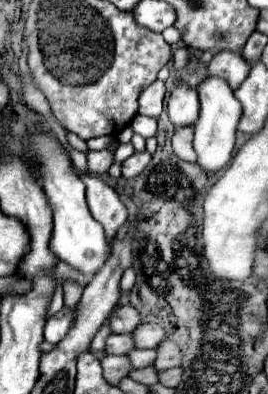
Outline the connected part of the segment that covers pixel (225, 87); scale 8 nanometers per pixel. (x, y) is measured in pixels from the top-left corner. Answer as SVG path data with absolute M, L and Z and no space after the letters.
M207 77L205 81L201 81L197 91L199 91L199 101L201 101L201 115L195 123L195 141L193 141L195 151L199 155L197 163L205 171L219 171L229 163L233 155L235 131L237 131L237 123L241 115L241 103L235 99L229 83L221 77Z

